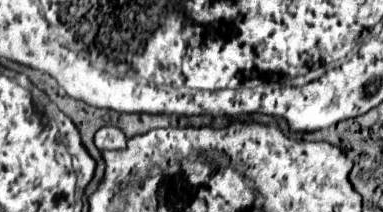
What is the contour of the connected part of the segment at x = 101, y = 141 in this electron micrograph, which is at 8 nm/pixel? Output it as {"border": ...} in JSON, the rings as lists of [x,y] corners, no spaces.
{"border":[[[103,126],[95,134],[95,146],[99,150],[121,150],[125,148],[125,134],[115,126]]]}

